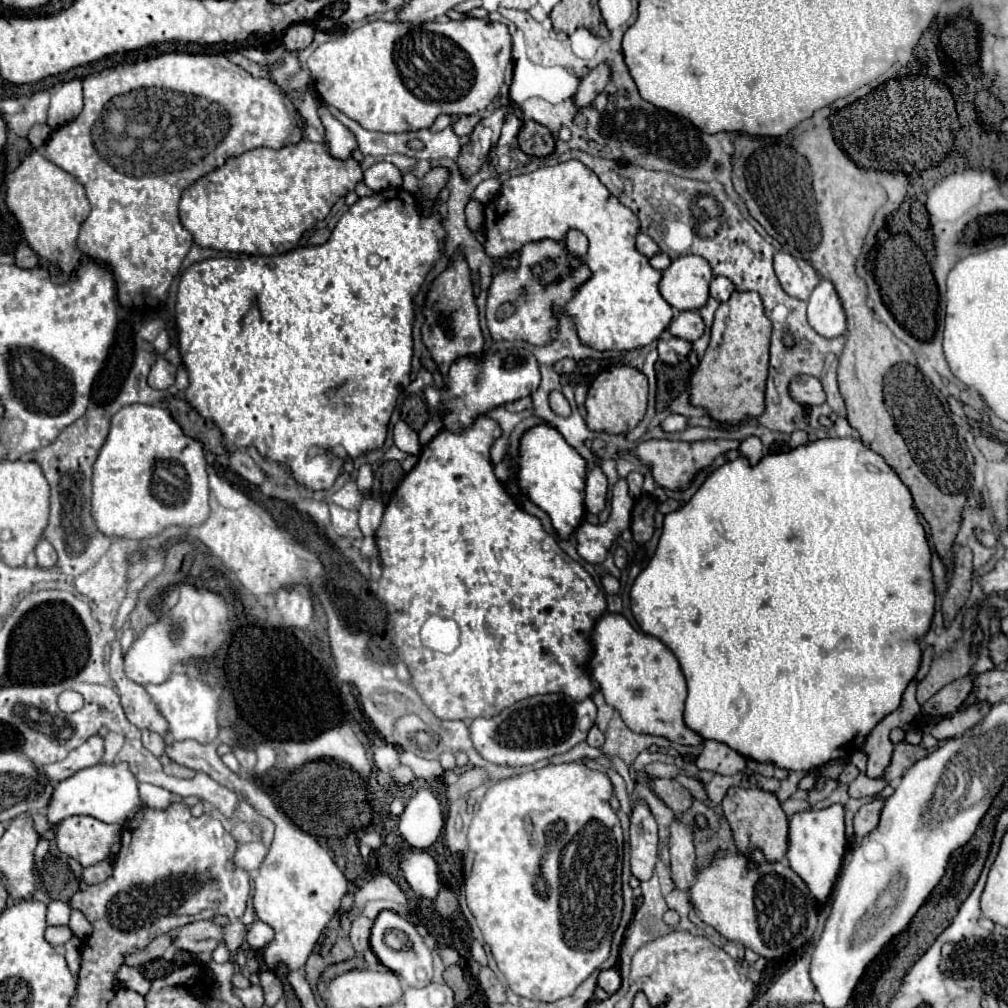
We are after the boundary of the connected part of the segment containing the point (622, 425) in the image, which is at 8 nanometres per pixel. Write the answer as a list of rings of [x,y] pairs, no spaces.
[[[615,366],[607,372],[601,372],[589,392],[587,392],[587,428],[593,432],[605,432],[605,434],[625,434],[633,430],[645,416],[647,408],[647,378],[643,372],[631,368],[631,366]]]

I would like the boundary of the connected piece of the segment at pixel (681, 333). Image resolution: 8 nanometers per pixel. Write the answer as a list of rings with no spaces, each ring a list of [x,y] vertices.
[[[687,310],[687,312],[681,312],[677,318],[673,318],[673,322],[671,322],[671,326],[669,326],[669,332],[671,332],[673,336],[677,336],[677,338],[695,342],[697,338],[703,336],[703,332],[705,332],[705,322],[703,322],[703,318],[699,316],[699,312]]]

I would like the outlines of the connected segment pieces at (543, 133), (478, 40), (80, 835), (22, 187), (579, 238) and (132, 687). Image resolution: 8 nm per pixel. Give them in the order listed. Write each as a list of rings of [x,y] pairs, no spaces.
[[[525,120],[519,130],[519,148],[529,156],[547,156],[555,148],[553,134],[539,122]]]
[[[477,18],[423,24],[373,20],[345,36],[321,44],[307,60],[312,85],[325,104],[335,106],[365,130],[391,134],[431,128],[439,114],[463,116],[483,112],[499,94],[509,64],[511,36],[507,26]]]
[[[71,816],[57,824],[57,846],[61,852],[67,852],[71,858],[75,858],[83,868],[89,868],[93,864],[107,860],[111,844],[121,840],[121,830],[121,826],[105,824],[91,816]]]
[[[31,152],[23,158],[21,166],[7,176],[7,206],[19,220],[27,244],[49,262],[59,264],[59,268],[71,274],[81,262],[81,250],[77,246],[77,236],[81,224],[87,220],[91,206],[85,190],[71,174],[49,162],[43,154]]]
[[[577,230],[567,232],[567,250],[571,250],[571,254],[585,254],[587,252],[587,238],[583,234],[579,234]]]
[[[115,640],[111,648],[113,648],[113,652],[111,652],[111,658],[109,658],[109,676],[119,690],[121,704],[127,710],[127,718],[139,730],[151,730],[151,732],[157,732],[159,736],[165,738],[169,734],[169,724],[161,716],[161,712],[157,710],[157,706],[149,698],[149,694],[145,692],[145,688],[127,678],[127,674],[123,670],[119,640]]]

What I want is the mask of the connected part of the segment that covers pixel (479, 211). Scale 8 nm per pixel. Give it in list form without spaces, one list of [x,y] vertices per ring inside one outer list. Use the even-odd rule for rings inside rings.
[[[469,200],[465,216],[467,216],[467,228],[471,230],[471,234],[475,234],[483,224],[483,206],[477,200]]]

